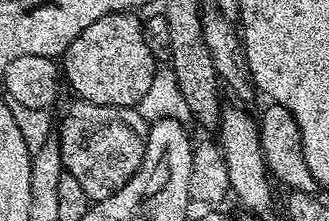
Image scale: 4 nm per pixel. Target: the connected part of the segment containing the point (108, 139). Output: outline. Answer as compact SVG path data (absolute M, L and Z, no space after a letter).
M83 100L73 103L58 122L60 155L66 173L82 184L88 199L101 202L114 196L140 171L146 138L124 119L125 111L119 106L99 106Z

